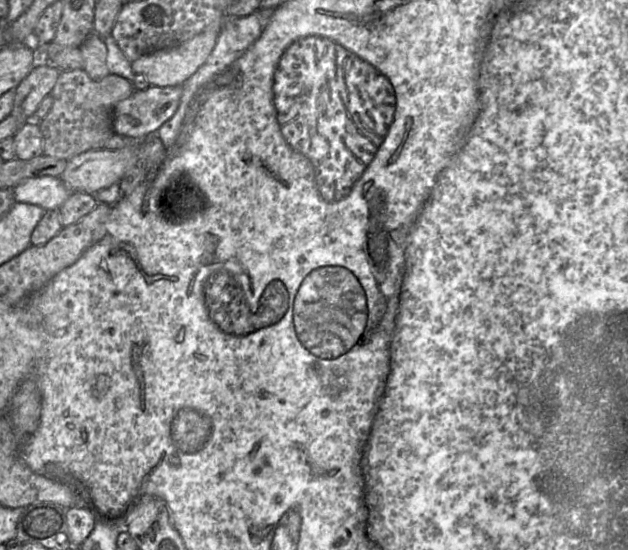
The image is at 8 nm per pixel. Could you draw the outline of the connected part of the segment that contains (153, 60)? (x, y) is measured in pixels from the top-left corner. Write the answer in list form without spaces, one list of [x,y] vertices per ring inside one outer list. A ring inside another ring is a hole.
[[[213,23],[203,32],[174,48],[158,50],[141,56],[131,63],[131,68],[134,73],[143,75],[150,86],[182,86],[206,61],[217,41],[219,33],[220,23]]]

